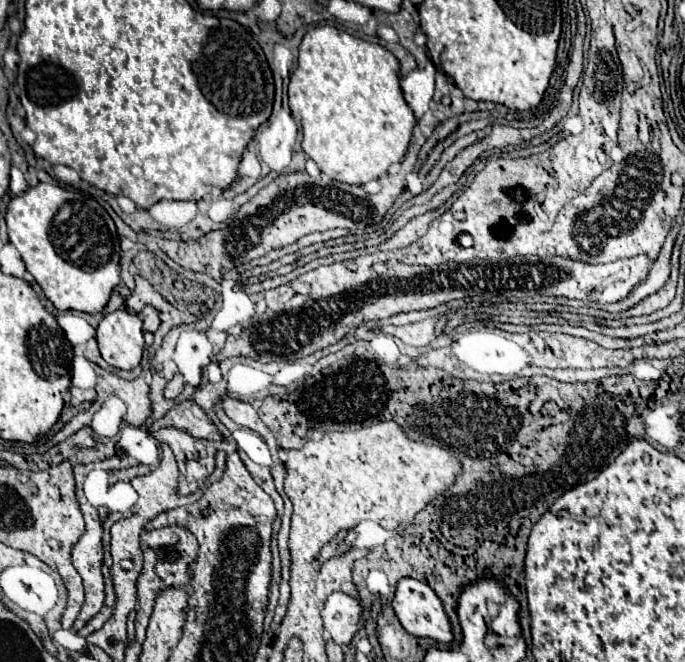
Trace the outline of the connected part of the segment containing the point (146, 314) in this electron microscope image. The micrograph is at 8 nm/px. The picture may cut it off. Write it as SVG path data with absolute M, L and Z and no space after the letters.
M151 306L143 308L141 320L143 320L143 330L147 330L147 332L155 332L159 328L159 322L161 322L159 312L155 308L151 308Z

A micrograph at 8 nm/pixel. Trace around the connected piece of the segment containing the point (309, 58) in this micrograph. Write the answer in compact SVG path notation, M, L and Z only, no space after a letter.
M333 26L311 28L299 46L297 70L289 82L289 106L303 130L303 150L323 174L345 184L365 184L383 176L391 164L399 164L407 152L413 128L413 112L399 86L399 62L379 44L365 42Z

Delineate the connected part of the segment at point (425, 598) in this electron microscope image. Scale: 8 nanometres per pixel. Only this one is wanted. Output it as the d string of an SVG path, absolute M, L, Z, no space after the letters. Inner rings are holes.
M401 578L397 582L391 606L403 628L419 638L433 638L437 642L451 642L451 624L443 612L437 594L415 578Z

